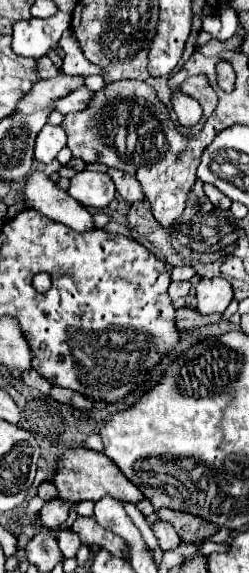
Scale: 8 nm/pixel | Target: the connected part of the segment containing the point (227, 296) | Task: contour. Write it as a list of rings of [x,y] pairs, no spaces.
[[[225,278],[201,280],[197,284],[197,310],[205,316],[221,314],[233,300],[233,286]]]

